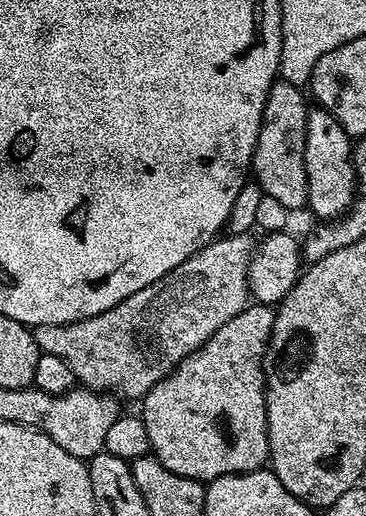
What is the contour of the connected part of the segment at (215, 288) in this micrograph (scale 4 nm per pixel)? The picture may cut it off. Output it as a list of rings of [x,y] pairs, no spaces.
[[[248,233],[217,237],[186,261],[182,261],[182,265],[158,281],[146,285],[146,289],[138,289],[138,293],[106,309],[106,313],[98,313],[73,323],[31,328],[34,341],[43,354],[62,357],[62,361],[70,365],[83,386],[101,393],[115,393],[136,401],[143,400],[145,393],[167,377],[173,367],[177,367],[186,356],[197,351],[207,339],[218,333],[218,329],[222,329],[230,317],[249,306],[248,266],[254,250],[252,237]]]

